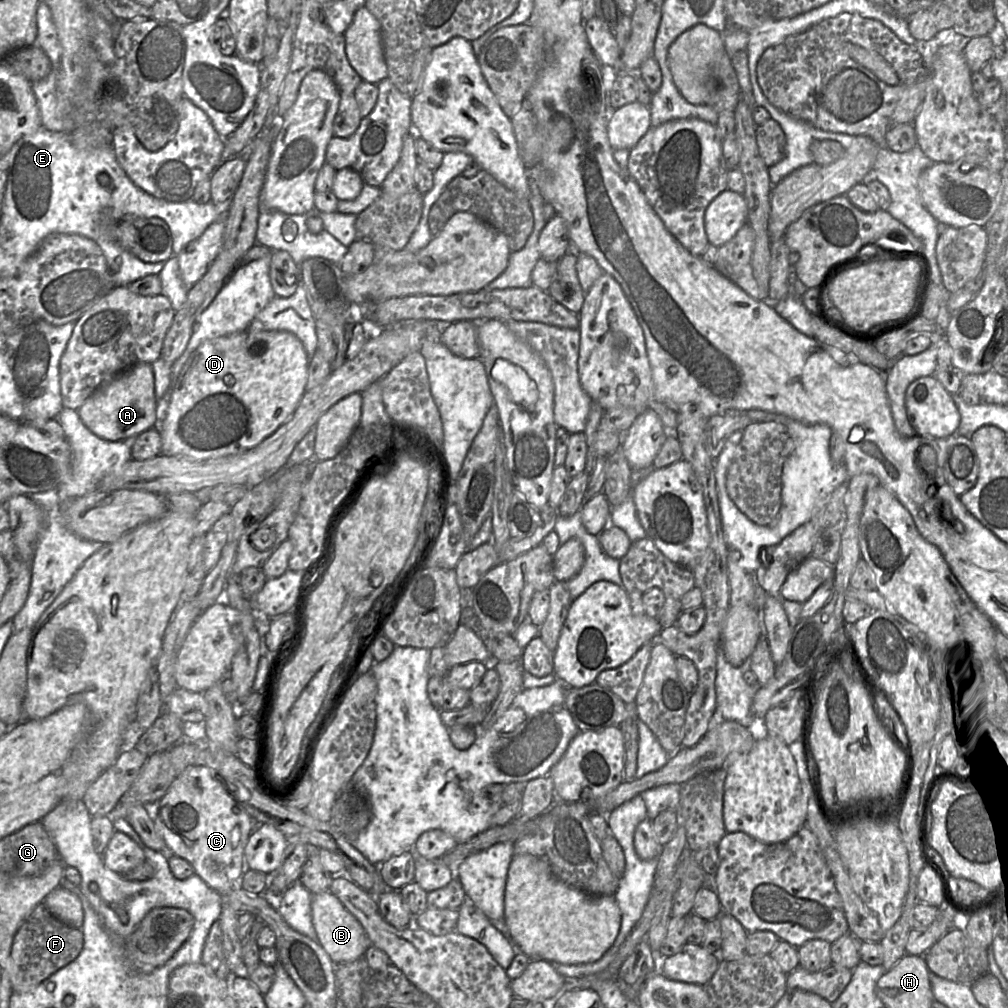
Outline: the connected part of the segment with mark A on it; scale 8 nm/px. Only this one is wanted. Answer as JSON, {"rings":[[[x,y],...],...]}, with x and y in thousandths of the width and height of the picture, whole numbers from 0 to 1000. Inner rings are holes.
{"rings":[[[137,360],[101,381],[76,409],[82,421],[93,432],[114,438],[151,426],[155,419],[155,405],[151,362]]]}

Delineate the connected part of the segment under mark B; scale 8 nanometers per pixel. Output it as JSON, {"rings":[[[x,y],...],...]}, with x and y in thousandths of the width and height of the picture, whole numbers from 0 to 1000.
{"rings":[[[309,842],[309,847],[301,860],[297,873],[310,886],[309,906],[313,932],[331,956],[336,957],[361,949],[368,936],[354,911],[342,901],[332,888],[326,885],[330,870],[320,860],[315,842]]]}

